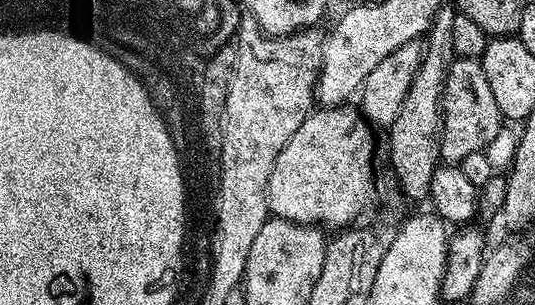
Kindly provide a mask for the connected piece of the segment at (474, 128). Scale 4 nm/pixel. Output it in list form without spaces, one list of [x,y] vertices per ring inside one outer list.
[[[456,58],[447,71],[447,80],[441,100],[443,104],[443,134],[439,136],[439,158],[444,164],[457,165],[469,153],[484,150],[505,120],[497,109],[493,89],[485,81],[483,64],[479,59]]]

